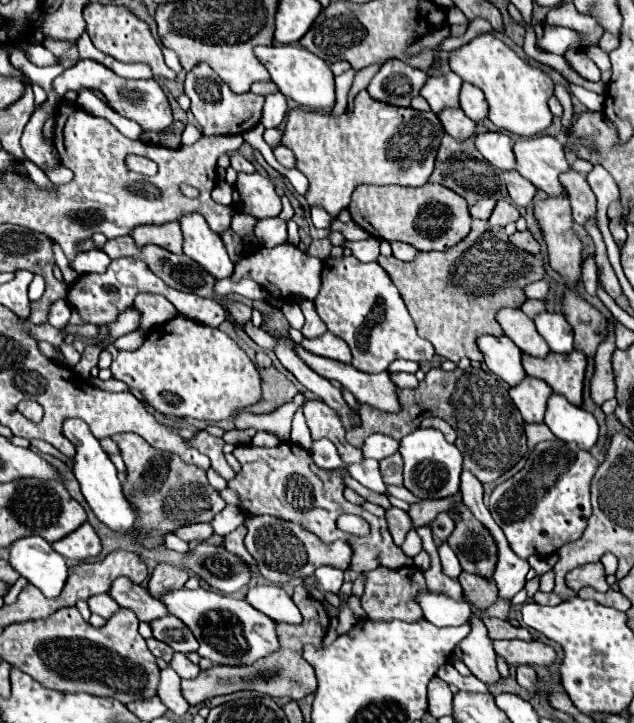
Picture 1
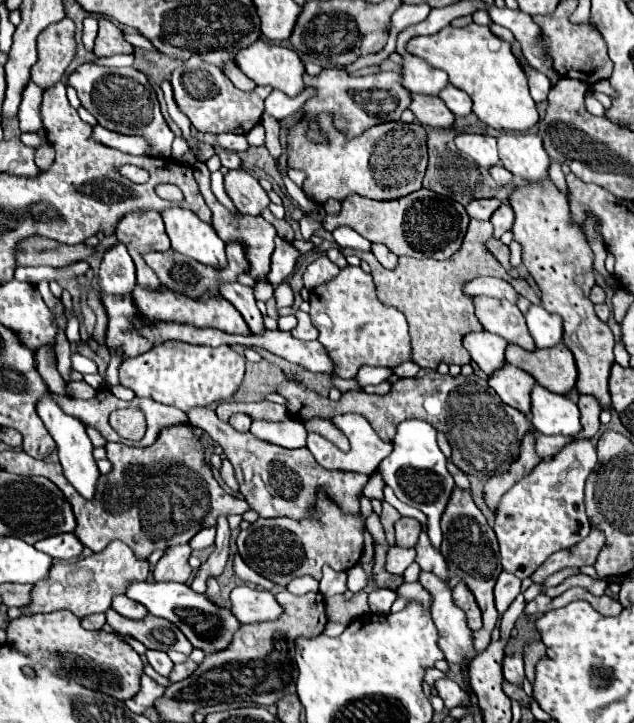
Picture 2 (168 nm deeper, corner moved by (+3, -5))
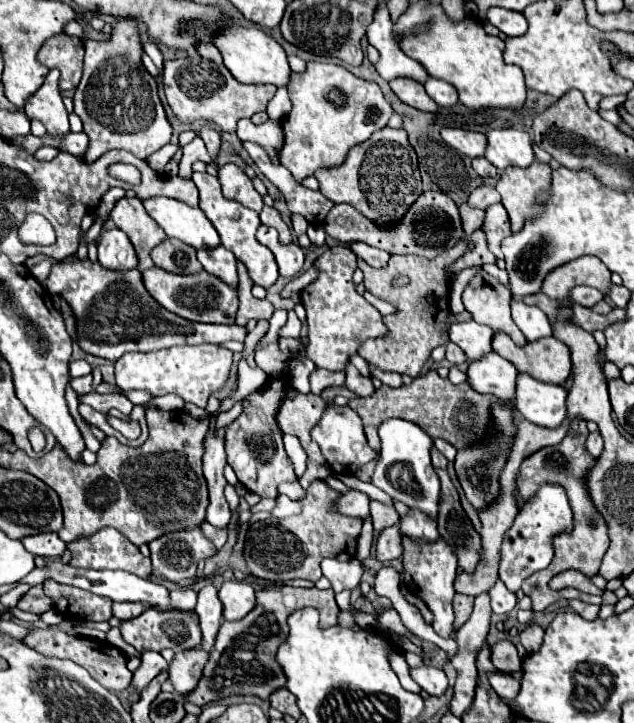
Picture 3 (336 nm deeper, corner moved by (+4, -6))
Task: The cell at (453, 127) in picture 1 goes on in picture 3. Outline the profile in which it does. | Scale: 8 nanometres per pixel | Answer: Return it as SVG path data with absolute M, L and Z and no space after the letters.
M392 79L390 81L390 87L392 91L406 103L406 105L412 105L414 109L420 109L420 111L428 111L428 113L436 113L438 111L438 105L432 103L432 99L428 97L428 93L424 91L424 85L414 81L414 79Z

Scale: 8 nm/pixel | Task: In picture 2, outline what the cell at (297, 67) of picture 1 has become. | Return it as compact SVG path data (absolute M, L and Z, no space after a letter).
M257 40L237 54L237 66L259 86L271 86L291 98L305 90L305 66L291 48Z

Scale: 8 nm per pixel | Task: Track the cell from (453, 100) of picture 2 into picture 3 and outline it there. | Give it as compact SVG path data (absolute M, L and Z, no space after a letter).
M430 77L430 79L424 83L424 87L426 87L426 93L428 93L440 107L452 107L452 105L458 103L458 91L456 91L450 83L446 83L446 81L442 81L442 79Z

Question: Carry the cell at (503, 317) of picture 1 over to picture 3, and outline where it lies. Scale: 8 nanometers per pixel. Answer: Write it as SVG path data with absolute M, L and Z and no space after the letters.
M484 269L470 279L462 293L462 303L476 323L488 325L494 331L504 331L516 345L524 345L526 339L510 317L510 299L510 289Z

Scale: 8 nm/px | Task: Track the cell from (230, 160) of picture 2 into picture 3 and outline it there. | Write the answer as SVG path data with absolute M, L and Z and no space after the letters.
M200 127L200 137L204 139L210 155L216 157L218 151L220 151L220 133L214 131L214 129L210 129L210 127Z

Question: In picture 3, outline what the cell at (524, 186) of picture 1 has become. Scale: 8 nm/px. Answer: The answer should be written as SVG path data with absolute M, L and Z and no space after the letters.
M484 157L472 159L472 167L482 179L494 179L498 175L498 169L492 167L492 163L488 163L488 159L484 159Z

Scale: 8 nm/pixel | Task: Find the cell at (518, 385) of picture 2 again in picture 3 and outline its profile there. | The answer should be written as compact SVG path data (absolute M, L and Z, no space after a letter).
M490 351L484 357L470 361L466 375L474 391L488 393L508 401L514 395L514 383L516 383L518 371L510 361Z

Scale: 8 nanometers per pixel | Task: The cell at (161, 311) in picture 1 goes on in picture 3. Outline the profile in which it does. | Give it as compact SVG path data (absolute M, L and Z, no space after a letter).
M124 197L116 201L116 207L112 209L110 217L114 219L116 227L132 239L132 245L136 247L140 259L140 271L152 267L154 263L150 259L150 251L152 247L162 243L166 235L164 231L160 231L160 225L144 211L142 201L138 197Z

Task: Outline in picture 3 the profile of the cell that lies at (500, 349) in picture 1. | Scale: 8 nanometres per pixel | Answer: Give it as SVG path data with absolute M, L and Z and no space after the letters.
M476 321L454 323L450 327L450 341L456 343L468 359L480 359L480 355L492 351L492 335L494 331L490 327Z

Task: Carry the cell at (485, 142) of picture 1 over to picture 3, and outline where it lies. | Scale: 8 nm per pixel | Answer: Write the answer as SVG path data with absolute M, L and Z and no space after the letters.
M442 129L440 135L450 147L454 147L456 151L460 151L468 157L482 157L484 155L486 137L482 133L466 131L466 129Z

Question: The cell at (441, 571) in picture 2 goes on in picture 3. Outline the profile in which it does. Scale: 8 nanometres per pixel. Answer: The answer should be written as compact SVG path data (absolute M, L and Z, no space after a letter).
M408 509L406 515L400 517L400 531L412 539L424 539L424 541L436 541L436 521L426 515L420 509Z

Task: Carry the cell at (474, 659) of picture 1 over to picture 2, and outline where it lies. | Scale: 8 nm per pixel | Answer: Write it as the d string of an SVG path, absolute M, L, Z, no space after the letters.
M421 572L419 582L433 594L431 616L441 634L441 650L451 664L469 664L477 652L473 646L473 630L467 626L467 616L451 600L451 588L435 574Z

